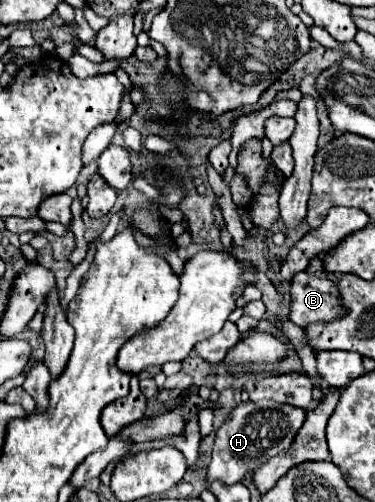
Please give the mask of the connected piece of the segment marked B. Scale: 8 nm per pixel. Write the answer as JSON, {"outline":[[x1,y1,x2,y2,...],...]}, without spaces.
{"outline":[[297,273,291,279,291,313,289,319,307,327,313,321,331,321,341,315,343,305,337,299,337,289,331,279,309,277,307,273]]}

